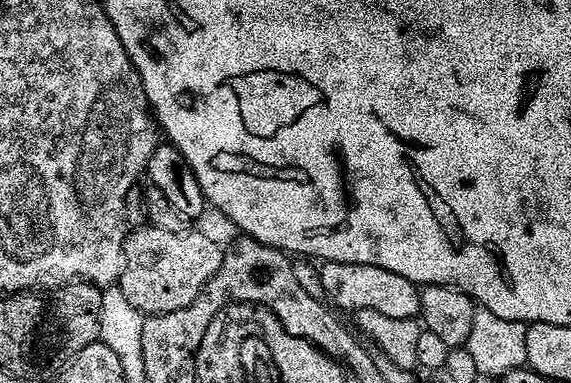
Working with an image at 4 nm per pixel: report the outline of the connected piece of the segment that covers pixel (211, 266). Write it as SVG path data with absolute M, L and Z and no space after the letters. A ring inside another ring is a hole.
M150 223L132 228L123 241L123 250L125 267L117 288L144 315L181 311L181 307L189 307L205 283L217 275L217 267L221 267L223 258L221 245L203 233L161 231L161 227Z

